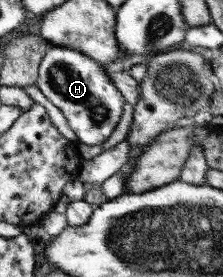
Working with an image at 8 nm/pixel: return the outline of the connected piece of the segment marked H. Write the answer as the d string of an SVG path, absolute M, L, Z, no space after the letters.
M48 46L37 67L35 86L63 113L77 141L101 145L115 129L122 114L124 99L105 75L105 67L87 55L63 46Z

